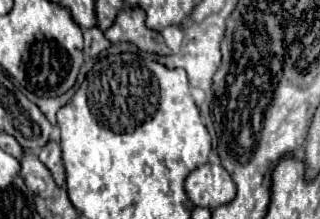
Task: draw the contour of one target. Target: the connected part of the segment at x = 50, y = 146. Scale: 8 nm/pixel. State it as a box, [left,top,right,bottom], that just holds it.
[39,141,65,187]

